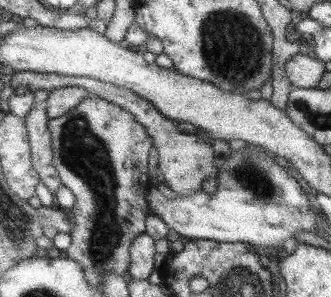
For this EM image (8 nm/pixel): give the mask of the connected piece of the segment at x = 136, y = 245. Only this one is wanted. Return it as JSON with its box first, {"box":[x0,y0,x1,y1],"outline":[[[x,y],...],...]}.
{"box":[128,233,155,280],"outline":[[[141,233],[128,245],[129,275],[133,279],[147,280],[155,278],[155,270],[153,268],[153,255],[155,255],[155,248],[153,248],[154,241]]]}

